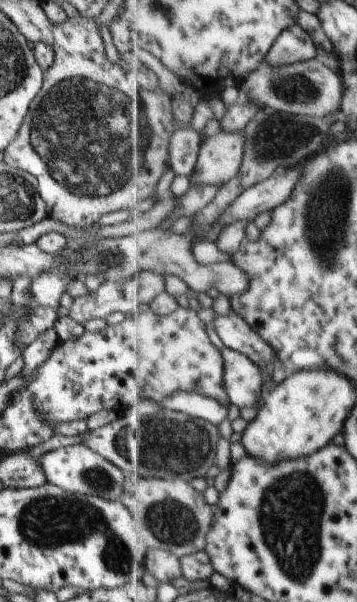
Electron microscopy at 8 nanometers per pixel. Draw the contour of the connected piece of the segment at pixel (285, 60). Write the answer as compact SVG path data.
M295 24L280 35L280 39L276 41L276 45L267 56L267 61L271 65L282 66L296 61L310 61L316 55L318 55L318 49L310 33Z

